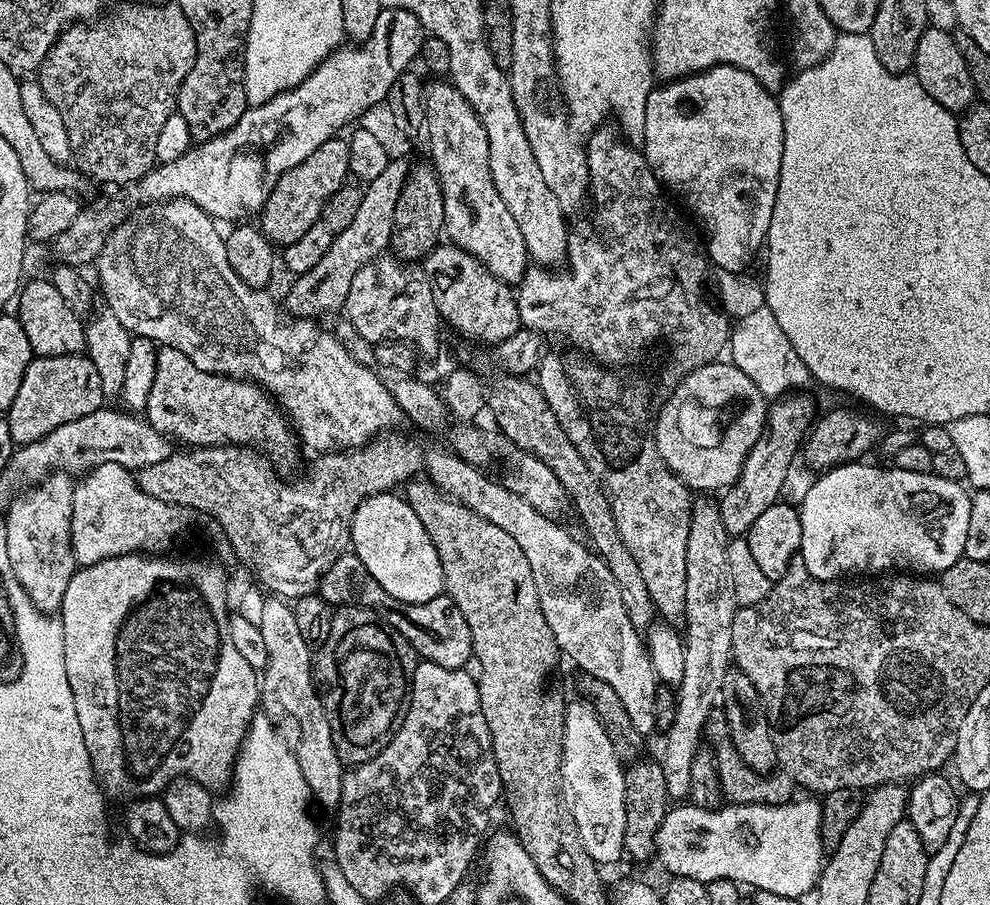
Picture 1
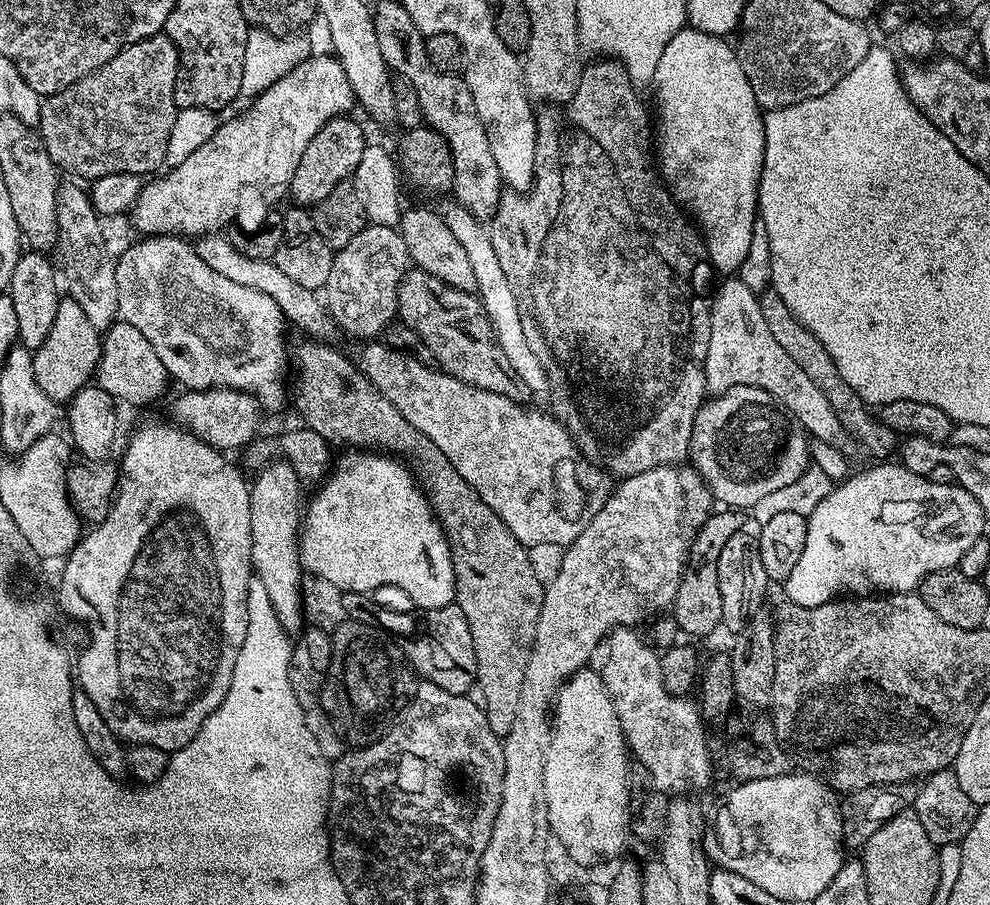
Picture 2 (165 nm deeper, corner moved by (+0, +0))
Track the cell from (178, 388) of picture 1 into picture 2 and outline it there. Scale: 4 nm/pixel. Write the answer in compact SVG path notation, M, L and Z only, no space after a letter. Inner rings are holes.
M117 319L116 323L102 333L100 341L100 361L94 377L95 387L106 390L113 401L125 400L128 404L148 404L156 400L170 385L170 377L166 366L162 366L162 358L154 354L154 346L146 342L145 336L130 322Z

